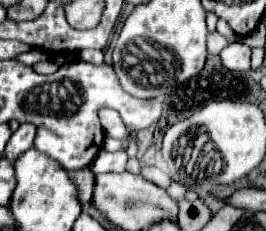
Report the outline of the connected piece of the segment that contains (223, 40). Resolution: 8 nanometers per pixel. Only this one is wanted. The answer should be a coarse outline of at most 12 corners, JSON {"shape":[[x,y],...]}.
{"shape":[[217,31],[209,33],[207,49],[209,53],[219,55],[225,45],[227,37]]}

